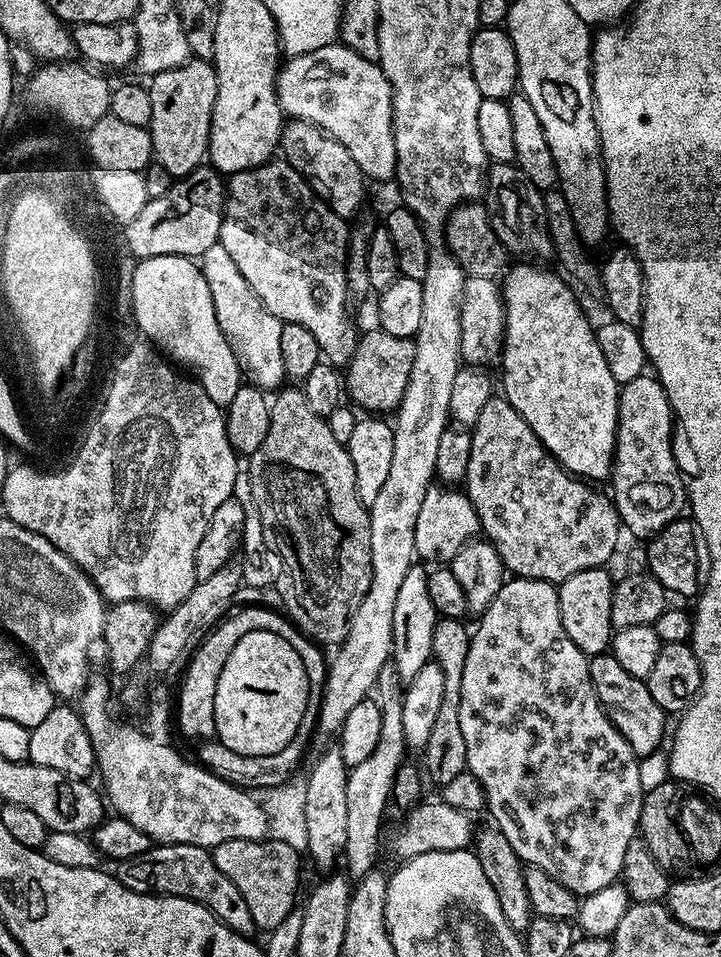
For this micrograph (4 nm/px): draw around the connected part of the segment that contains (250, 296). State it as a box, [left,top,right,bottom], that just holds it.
[199,243,285,390]

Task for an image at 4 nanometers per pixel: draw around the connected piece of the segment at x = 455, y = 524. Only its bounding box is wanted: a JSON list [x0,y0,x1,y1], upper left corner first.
[414,482,481,566]

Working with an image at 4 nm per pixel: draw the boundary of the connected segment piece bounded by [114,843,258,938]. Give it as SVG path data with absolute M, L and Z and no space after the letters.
M161 844L149 848L146 854L138 854L133 860L122 860L115 865L114 875L122 886L135 892L160 893L165 896L185 896L187 900L196 900L206 910L210 910L230 930L249 938L257 935L254 918L250 918L250 909L238 886L214 866L214 858L209 849L193 844Z

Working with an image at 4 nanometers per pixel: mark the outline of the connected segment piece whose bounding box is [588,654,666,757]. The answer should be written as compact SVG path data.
M610 654L591 657L588 662L588 669L590 670L590 678L596 691L596 697L600 699L600 704L604 707L604 713L608 715L610 722L618 730L618 734L622 734L622 738L626 738L626 742L630 742L630 746L636 751L637 757L648 756L651 752L661 751L662 745L660 743L663 740L665 743L666 740L666 732L664 736L666 713L658 706L658 702L654 702L654 698L650 698L647 683L634 678L634 674L626 674L626 669L618 662L618 658L614 658Z

